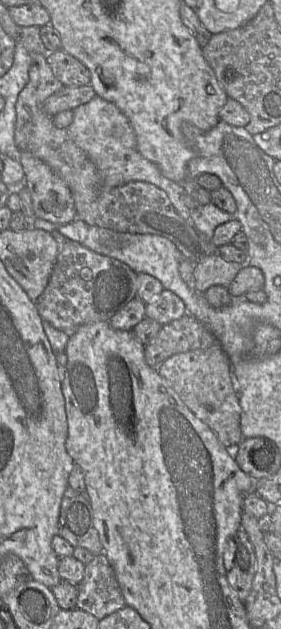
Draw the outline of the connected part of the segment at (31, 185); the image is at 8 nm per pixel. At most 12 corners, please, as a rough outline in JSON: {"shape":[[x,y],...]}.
{"shape":[[21,151],[35,218],[58,226],[75,220],[66,183]]}

